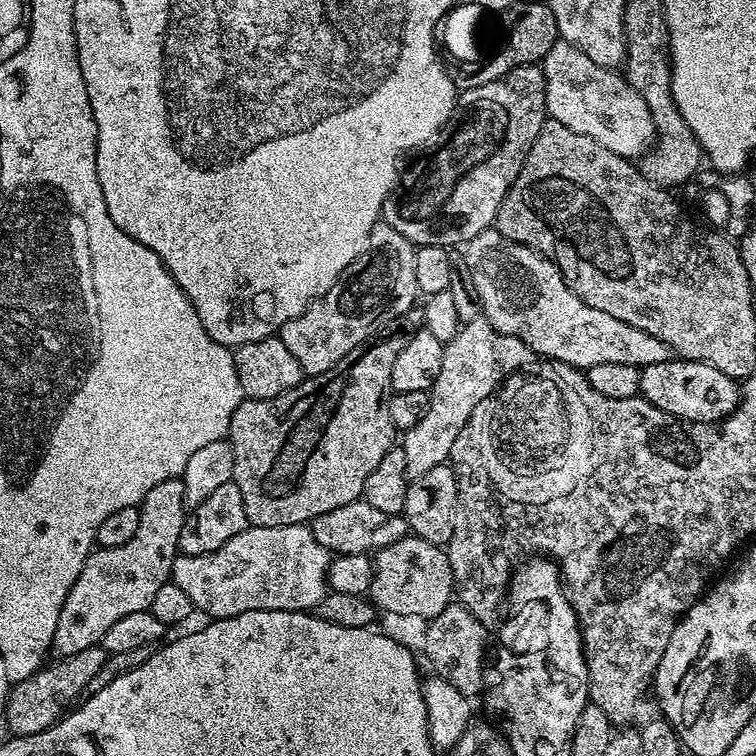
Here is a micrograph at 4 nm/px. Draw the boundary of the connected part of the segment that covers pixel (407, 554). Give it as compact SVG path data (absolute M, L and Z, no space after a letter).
M411 534L380 549L372 556L372 584L367 595L381 613L389 612L392 616L421 616L421 621L427 622L442 614L454 600L447 551Z

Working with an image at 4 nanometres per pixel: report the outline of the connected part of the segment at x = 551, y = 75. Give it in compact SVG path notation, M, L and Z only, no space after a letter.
M557 38L542 61L546 82L546 113L551 119L570 126L574 134L594 138L598 146L606 146L619 156L639 158L656 142L656 127L650 108L642 102L642 94L634 90L619 71L590 62L582 50Z

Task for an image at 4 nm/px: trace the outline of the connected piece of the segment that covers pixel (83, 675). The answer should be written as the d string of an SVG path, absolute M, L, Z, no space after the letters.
M103 647L78 650L78 654L57 659L57 664L49 663L30 678L15 681L8 694L8 704L2 709L2 716L8 723L7 731L14 736L33 736L56 723L65 715L69 705L79 701L87 693L90 678L94 678L98 670L102 670L105 659Z

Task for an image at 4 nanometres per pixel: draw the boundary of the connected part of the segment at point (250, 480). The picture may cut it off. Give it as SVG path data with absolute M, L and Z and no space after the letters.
M414 306L406 315L400 317L398 322L385 327L377 332L376 335L371 336L366 342L354 346L354 350L350 350L350 354L346 354L346 358L342 358L342 362L330 366L330 370L301 380L298 386L278 394L278 398L270 398L269 400L250 400L245 398L241 400L238 410L234 410L234 418L230 418L226 439L234 450L234 474L232 475L232 480L238 486L238 490L242 490L242 502L246 502L246 518L251 527L269 528L270 526L308 524L322 514L330 514L330 510L338 510L338 506L346 506L350 502L363 497L366 478L370 478L370 473L374 471L374 466L378 466L378 462L382 462L382 458L394 446L395 440L392 439L395 436L397 439L398 436L398 430L390 422L390 410L388 409L388 398L392 386L390 373L394 371L394 361L398 359L398 353L405 348L406 342L410 342L410 338L414 338L417 330L423 327L425 327L424 313L419 307Z

